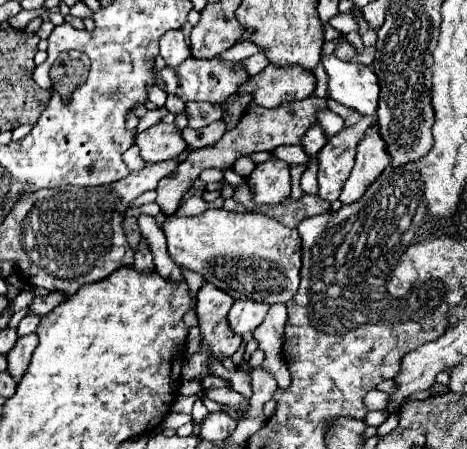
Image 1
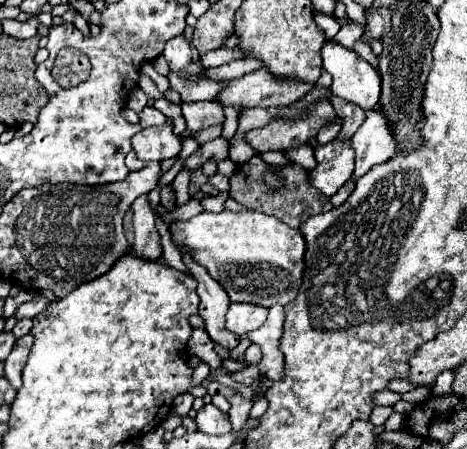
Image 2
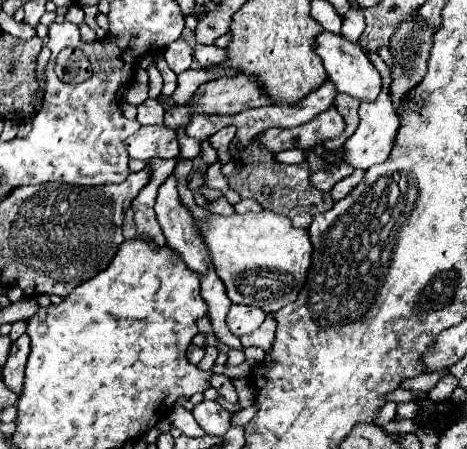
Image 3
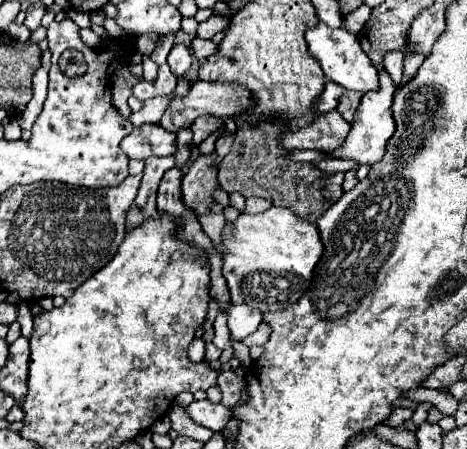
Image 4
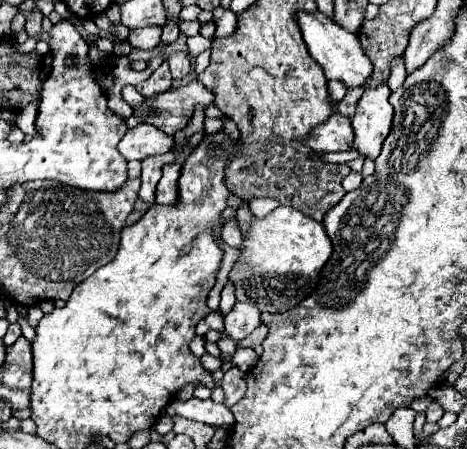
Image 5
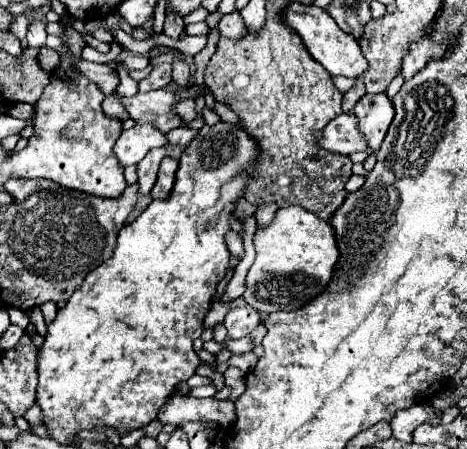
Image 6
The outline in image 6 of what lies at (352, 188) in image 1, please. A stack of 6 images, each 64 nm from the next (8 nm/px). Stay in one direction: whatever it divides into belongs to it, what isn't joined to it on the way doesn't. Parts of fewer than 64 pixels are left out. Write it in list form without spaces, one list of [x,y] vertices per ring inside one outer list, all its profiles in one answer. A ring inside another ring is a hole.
[[[384,92],[380,94],[364,94],[360,102],[356,104],[356,118],[358,118],[358,130],[364,136],[368,150],[378,152],[388,126],[394,118],[392,102]]]

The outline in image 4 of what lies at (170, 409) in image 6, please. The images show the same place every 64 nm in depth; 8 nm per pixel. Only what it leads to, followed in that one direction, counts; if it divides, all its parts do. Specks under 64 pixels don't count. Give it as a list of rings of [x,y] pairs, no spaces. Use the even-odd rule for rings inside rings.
[[[202,400],[202,402],[192,402],[186,412],[190,414],[190,418],[194,422],[198,422],[200,426],[212,430],[212,432],[222,432],[224,426],[228,424],[232,410],[222,406],[222,404],[212,404],[210,400]]]

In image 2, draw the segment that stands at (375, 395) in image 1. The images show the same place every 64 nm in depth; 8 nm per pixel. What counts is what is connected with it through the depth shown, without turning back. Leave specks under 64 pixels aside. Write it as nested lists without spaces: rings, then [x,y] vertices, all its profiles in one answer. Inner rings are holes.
[[[382,390],[382,392],[376,392],[372,396],[372,402],[376,406],[394,406],[398,400],[402,400],[402,394],[396,394],[396,392],[390,392],[390,390]]]

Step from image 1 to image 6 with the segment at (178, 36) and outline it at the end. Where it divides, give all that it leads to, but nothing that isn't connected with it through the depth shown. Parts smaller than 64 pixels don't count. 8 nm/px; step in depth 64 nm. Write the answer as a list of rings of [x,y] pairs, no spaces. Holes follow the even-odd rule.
[[[174,60],[172,62],[172,82],[184,88],[188,86],[188,78],[190,78],[190,66],[184,60]]]

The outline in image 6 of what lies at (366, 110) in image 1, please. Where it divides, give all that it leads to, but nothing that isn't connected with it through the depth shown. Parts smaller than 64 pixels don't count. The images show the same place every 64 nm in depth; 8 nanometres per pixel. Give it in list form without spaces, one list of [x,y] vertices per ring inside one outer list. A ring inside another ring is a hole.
[[[290,4],[284,12],[284,22],[300,34],[300,38],[302,38],[304,46],[308,48],[308,52],[312,54],[312,58],[316,62],[320,62],[330,76],[360,78],[364,74],[364,70],[368,68],[368,60],[364,58],[358,40],[354,36],[342,32],[340,28],[336,28],[336,22],[332,20],[332,16],[328,16],[326,10],[322,10],[318,6]]]

